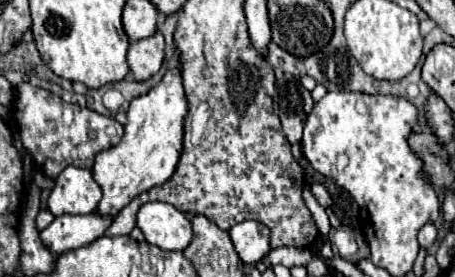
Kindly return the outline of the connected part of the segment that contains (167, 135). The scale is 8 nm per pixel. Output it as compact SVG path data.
M179 63L171 67L161 83L149 89L145 95L131 101L127 109L125 135L115 147L101 151L95 157L93 177L103 189L103 199L97 207L101 215L115 215L133 197L149 191L155 185L163 185L175 171L183 153L183 119L187 117L187 97L183 91Z

